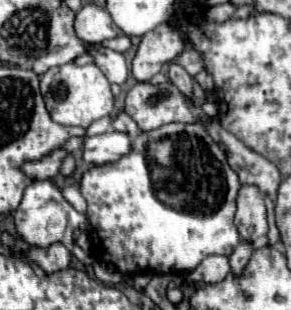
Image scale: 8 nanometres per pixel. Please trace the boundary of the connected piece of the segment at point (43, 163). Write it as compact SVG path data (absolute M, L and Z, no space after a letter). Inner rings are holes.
M69 137L69 141L65 141L65 145L59 145L57 149L53 149L53 153L37 159L37 161L25 161L25 165L21 167L23 173L29 179L51 179L59 173L61 163L69 157L75 155L77 151L81 151L81 141L85 141L83 137Z

